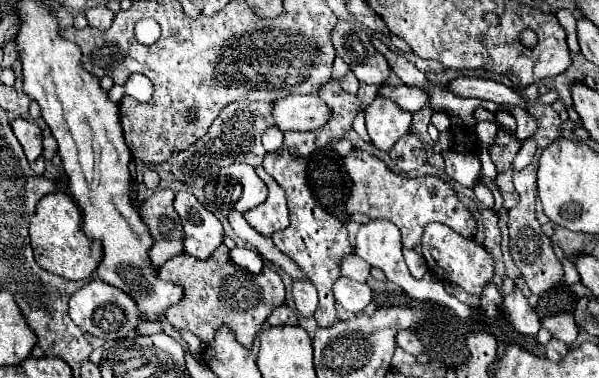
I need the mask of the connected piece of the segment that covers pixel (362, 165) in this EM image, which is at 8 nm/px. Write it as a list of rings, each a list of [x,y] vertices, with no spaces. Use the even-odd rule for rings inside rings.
[[[352,151],[344,157],[344,167],[352,179],[352,193],[346,203],[348,213],[364,213],[370,219],[388,219],[402,233],[402,245],[406,249],[416,249],[422,241],[424,227],[430,221],[438,221],[460,233],[462,237],[476,237],[476,219],[462,205],[450,183],[436,175],[426,175],[418,179],[408,179],[392,173],[378,157],[366,151]]]

